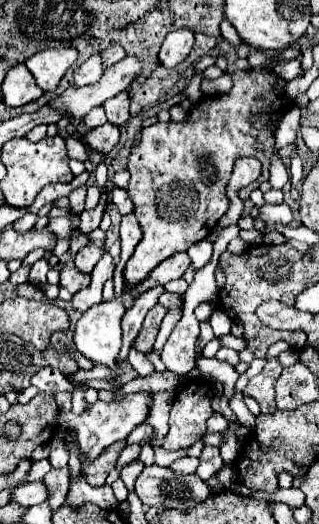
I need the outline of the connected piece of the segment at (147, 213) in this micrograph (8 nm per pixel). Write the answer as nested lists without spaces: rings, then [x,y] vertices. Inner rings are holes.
[[[293,45],[273,57],[271,65],[255,67],[247,71],[233,71],[233,89],[223,95],[205,95],[195,103],[185,121],[155,123],[141,131],[141,141],[131,149],[127,169],[131,181],[127,193],[135,203],[135,215],[139,219],[143,237],[135,247],[135,253],[125,265],[125,287],[141,283],[163,259],[187,251],[193,243],[203,241],[217,221],[227,213],[229,199],[225,185],[229,181],[233,163],[237,157],[257,157],[263,163],[263,175],[239,191],[241,201],[249,199],[249,193],[259,183],[269,181],[269,165],[275,153],[275,129],[255,129],[251,117],[271,117],[291,109],[281,93],[275,89],[281,79],[273,69],[277,63],[301,57],[301,47]],[[255,141],[263,143],[263,149],[255,149]],[[203,159],[215,169],[215,181],[209,183],[203,173]]]

